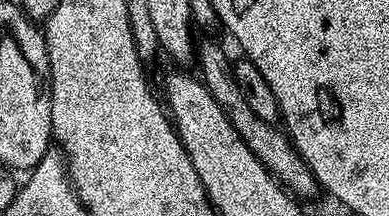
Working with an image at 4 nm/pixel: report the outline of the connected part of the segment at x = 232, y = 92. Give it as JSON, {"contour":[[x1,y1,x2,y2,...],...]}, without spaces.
{"contour":[[198,41,195,46,196,62,198,68,201,69,199,77,205,83,207,92,211,92,211,96,215,96,215,104,219,104,219,108,223,108,223,112,227,116,227,120,231,120,235,132,239,132,239,136,243,136,247,148,251,148,251,152,255,152,255,156,268,168,269,173,285,187,288,193,298,199,306,200,305,198,313,198,319,194,316,176,303,160,303,156,299,156,299,152,294,148,292,140,289,139,284,129,278,128,272,122,259,120,259,116,255,116,255,112,251,112,247,100,243,100,243,92,239,92,239,84,235,84,233,79,231,58,225,55,224,48,217,42]]}

